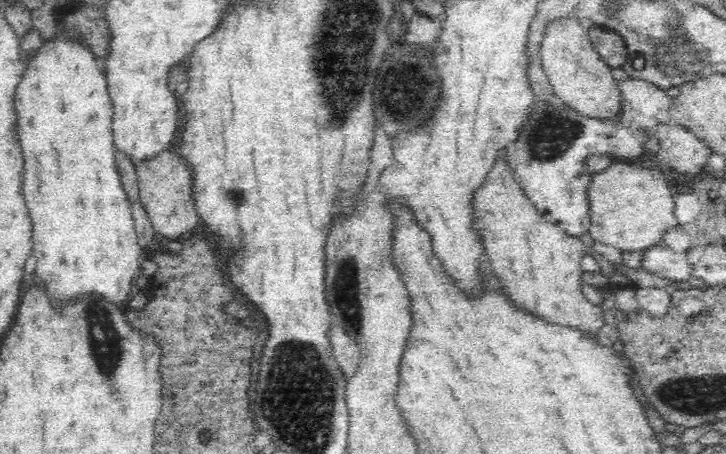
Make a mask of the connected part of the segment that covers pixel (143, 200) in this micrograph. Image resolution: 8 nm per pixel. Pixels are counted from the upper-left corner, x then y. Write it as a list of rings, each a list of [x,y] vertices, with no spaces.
[[[171,151],[161,152],[154,159],[136,166],[139,202],[152,228],[162,236],[164,242],[184,241],[190,238],[198,226],[198,215],[192,204],[189,190],[188,167],[180,162],[180,156]]]

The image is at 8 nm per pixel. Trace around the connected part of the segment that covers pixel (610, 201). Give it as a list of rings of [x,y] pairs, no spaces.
[[[615,161],[613,164],[593,174],[590,196],[591,229],[590,236],[606,246],[614,246],[624,252],[644,252],[647,248],[662,244],[664,235],[671,228],[682,226],[675,215],[675,199],[670,195],[667,182],[662,174],[662,164],[657,162],[652,168]]]

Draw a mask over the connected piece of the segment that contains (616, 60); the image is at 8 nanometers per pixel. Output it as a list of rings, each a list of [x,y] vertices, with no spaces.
[[[599,26],[590,27],[588,32],[593,47],[608,66],[620,69],[627,62],[627,50],[619,35]]]

